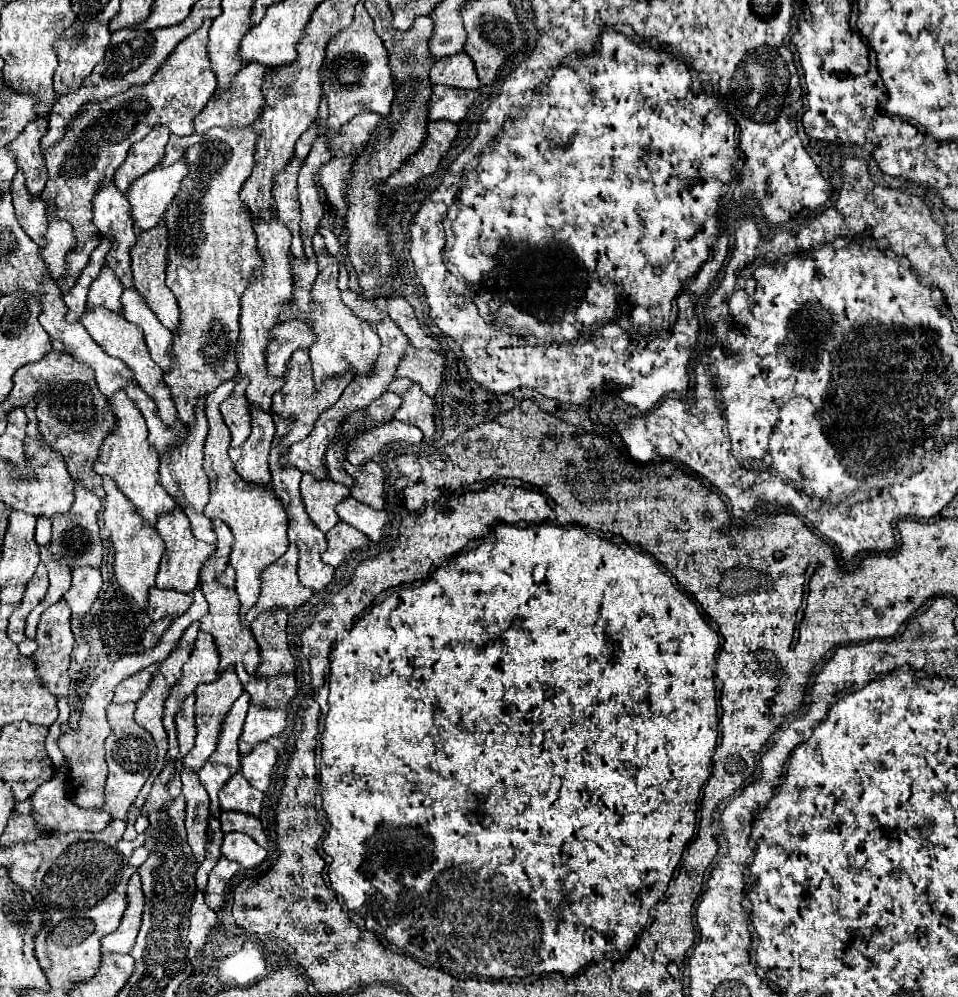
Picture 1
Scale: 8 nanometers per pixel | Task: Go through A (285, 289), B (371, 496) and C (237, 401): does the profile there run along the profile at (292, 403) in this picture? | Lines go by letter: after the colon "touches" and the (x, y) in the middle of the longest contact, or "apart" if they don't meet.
A: touches (276, 392)
B: apart
C: apart

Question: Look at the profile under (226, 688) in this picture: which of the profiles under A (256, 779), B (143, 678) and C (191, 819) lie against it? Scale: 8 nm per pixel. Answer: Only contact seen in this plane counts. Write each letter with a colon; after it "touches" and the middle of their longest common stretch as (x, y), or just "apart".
A: apart
B: apart
C: touches (190, 770)

